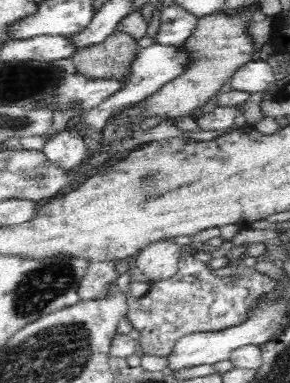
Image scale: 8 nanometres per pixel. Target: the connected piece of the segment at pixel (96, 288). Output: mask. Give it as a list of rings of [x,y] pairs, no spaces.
[[[92,259],[88,273],[77,285],[77,299],[80,302],[92,302],[103,297],[109,288],[109,284],[116,283],[120,275],[119,264],[115,261]]]

